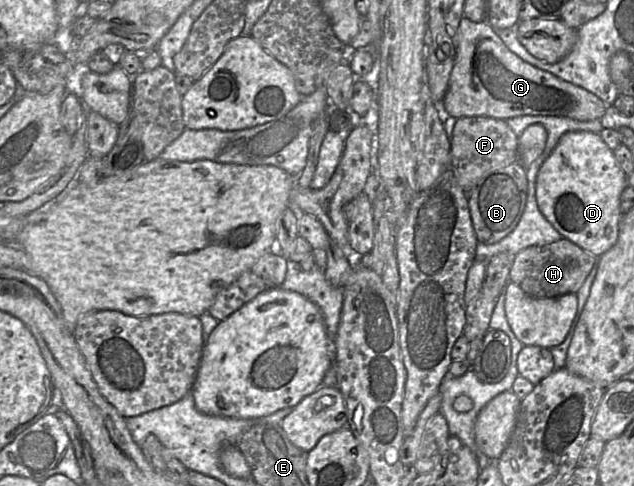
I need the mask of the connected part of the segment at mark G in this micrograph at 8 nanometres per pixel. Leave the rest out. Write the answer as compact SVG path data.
M465 16L457 30L458 52L449 79L448 90L440 103L443 114L454 117L484 116L507 120L518 116L557 116L577 121L598 120L606 112L607 104L591 92L564 81L550 72L525 62L511 52L487 22L472 22Z

